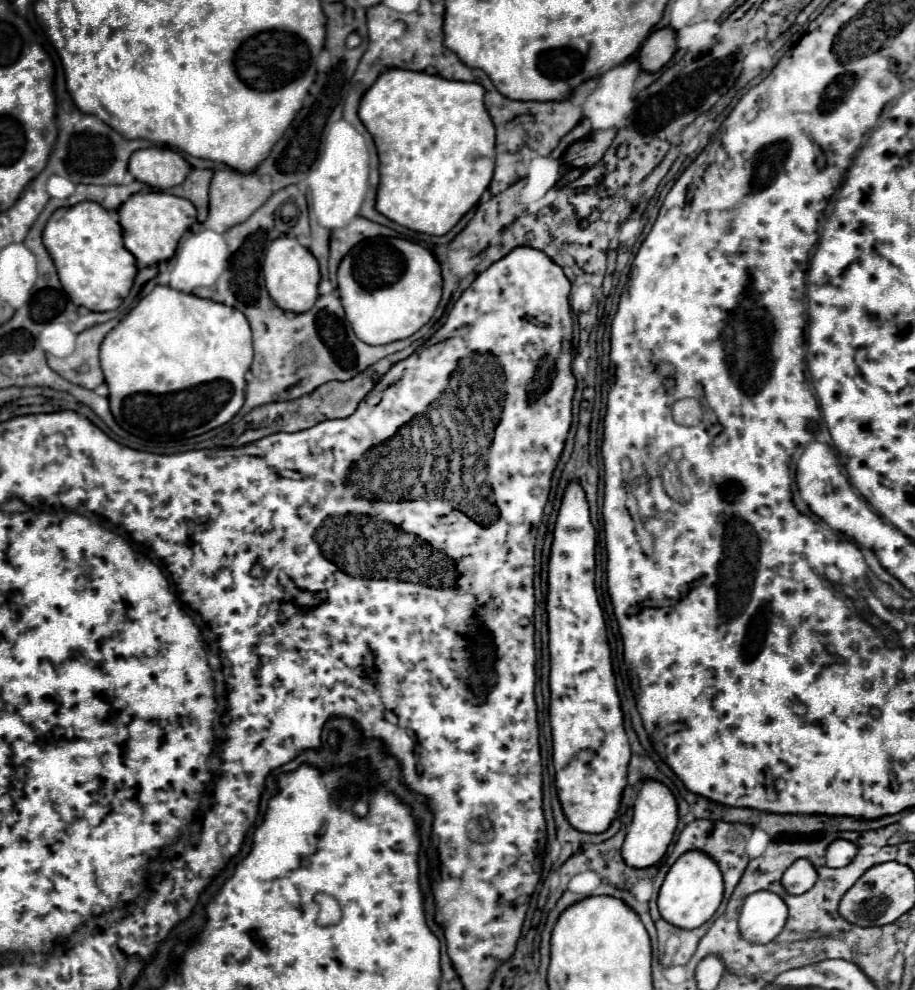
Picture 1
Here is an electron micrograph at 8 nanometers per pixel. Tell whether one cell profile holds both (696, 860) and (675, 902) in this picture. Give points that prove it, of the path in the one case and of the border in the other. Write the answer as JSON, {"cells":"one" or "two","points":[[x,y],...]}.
{"cells":"one","points":[[685,884]]}

